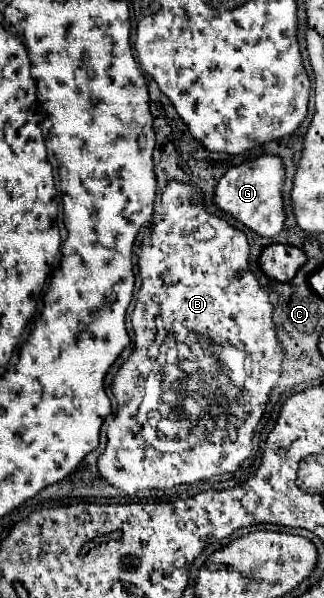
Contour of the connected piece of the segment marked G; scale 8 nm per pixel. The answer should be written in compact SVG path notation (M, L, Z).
M263 154L255 160L249 160L241 166L229 168L215 188L215 204L231 212L247 228L255 230L261 236L273 238L285 228L285 206L283 206L283 182L285 182L285 164L275 154Z

